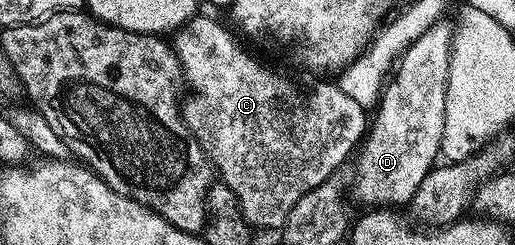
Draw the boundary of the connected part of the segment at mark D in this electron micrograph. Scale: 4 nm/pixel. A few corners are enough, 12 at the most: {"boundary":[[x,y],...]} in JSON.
{"boundary":[[451,26],[404,51],[358,155],[357,197],[409,204],[441,154]]}

